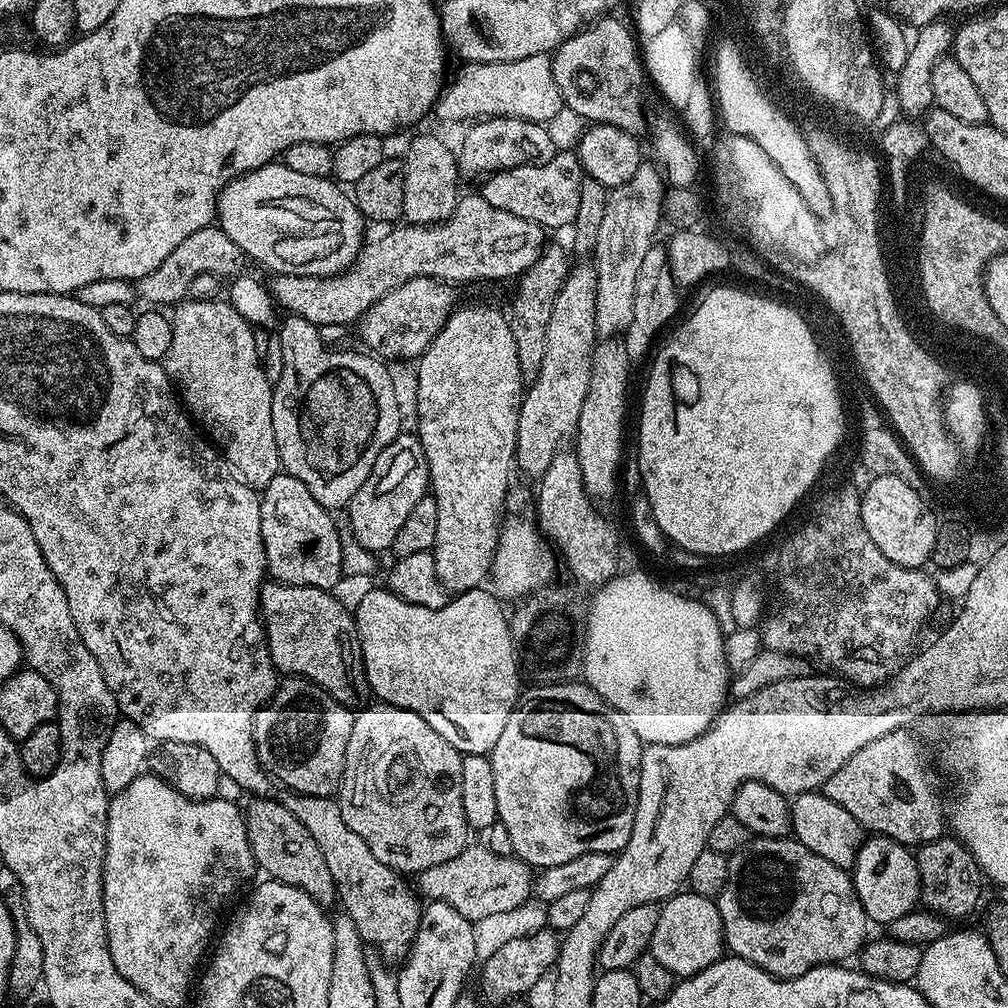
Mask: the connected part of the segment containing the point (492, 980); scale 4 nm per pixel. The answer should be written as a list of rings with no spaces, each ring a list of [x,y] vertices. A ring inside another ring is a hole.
[[[551,930],[544,932],[532,932],[529,936],[516,936],[513,940],[508,940],[505,944],[500,944],[488,956],[488,961],[484,964],[484,969],[480,972],[480,992],[485,1000],[490,1004],[504,1004],[527,997],[527,992],[543,978],[549,975],[550,969],[555,965],[556,958],[560,954],[561,937]]]

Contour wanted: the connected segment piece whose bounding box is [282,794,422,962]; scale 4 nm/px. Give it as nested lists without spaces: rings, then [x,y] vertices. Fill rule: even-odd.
[[[288,794],[282,803],[310,830],[310,838],[318,842],[318,850],[322,850],[322,858],[326,858],[326,866],[330,866],[336,883],[339,903],[344,903],[343,911],[354,922],[365,945],[372,947],[373,944],[388,960],[403,961],[419,929],[422,900],[417,889],[409,881],[408,885],[401,873],[370,854],[370,846],[346,826],[339,803],[333,797]]]

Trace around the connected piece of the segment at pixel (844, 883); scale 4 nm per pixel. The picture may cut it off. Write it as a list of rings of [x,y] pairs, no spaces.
[[[757,836],[749,839],[748,844],[742,846],[742,850],[732,853],[728,857],[728,877],[724,883],[724,889],[720,891],[719,896],[715,897],[715,902],[718,906],[718,914],[722,918],[722,930],[724,931],[724,943],[727,951],[781,980],[801,976],[810,969],[823,964],[840,964],[841,962],[851,961],[848,959],[851,956],[853,959],[859,953],[870,936],[870,933],[868,933],[870,921],[868,915],[862,910],[862,902],[858,902],[858,894],[852,885],[851,875],[845,869],[834,866],[834,862],[826,862],[826,858],[814,854],[814,850],[806,850],[806,846],[802,846],[802,842],[788,836]]]

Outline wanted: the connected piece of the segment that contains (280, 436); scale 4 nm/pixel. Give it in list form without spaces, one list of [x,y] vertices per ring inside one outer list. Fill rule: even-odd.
[[[288,314],[279,321],[278,339],[284,365],[278,382],[272,386],[274,442],[278,446],[281,469],[298,478],[310,490],[314,502],[329,510],[347,509],[354,494],[358,494],[358,486],[366,482],[378,454],[401,435],[400,400],[396,397],[396,384],[388,373],[389,365],[383,359],[364,350],[335,352],[324,345],[320,332],[306,318]]]

